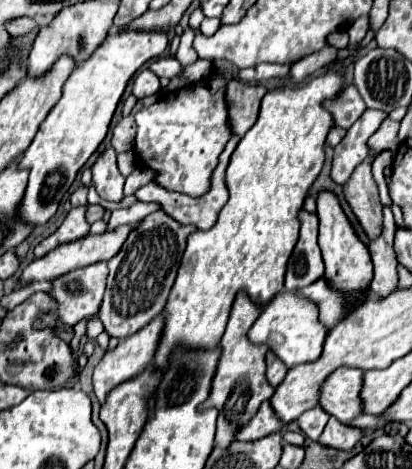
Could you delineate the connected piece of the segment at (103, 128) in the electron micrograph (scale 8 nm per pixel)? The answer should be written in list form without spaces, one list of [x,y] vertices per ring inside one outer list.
[[[113,27],[107,33],[107,41],[103,41],[83,63],[73,69],[63,85],[61,99],[39,125],[33,143],[27,147],[19,163],[21,169],[29,169],[29,185],[19,207],[23,221],[41,225],[55,215],[59,199],[75,181],[77,171],[105,139],[111,117],[129,79],[143,63],[159,57],[167,49],[167,45],[169,39],[165,31],[133,31],[125,27]]]

